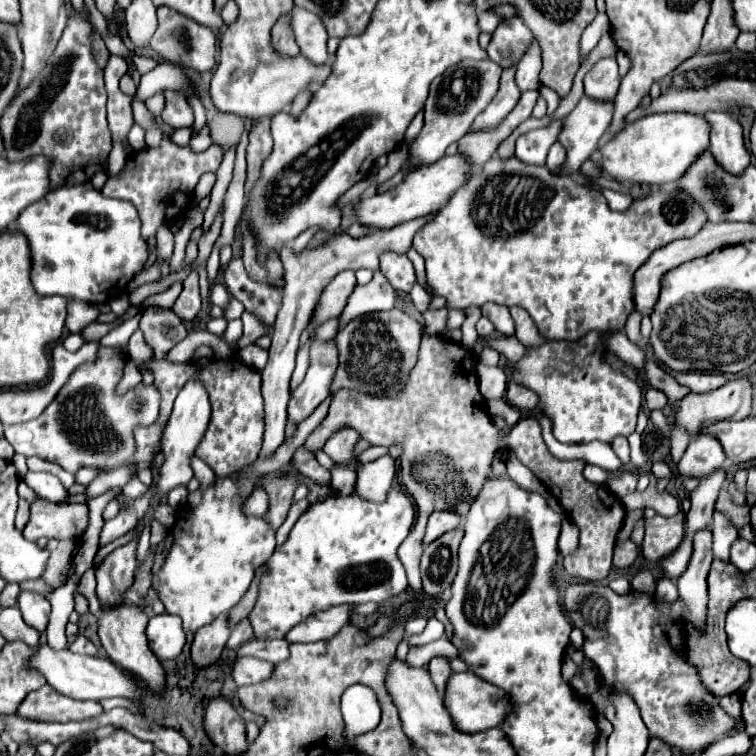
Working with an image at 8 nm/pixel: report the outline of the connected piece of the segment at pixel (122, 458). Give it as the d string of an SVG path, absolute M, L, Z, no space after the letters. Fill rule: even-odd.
M99 346L97 358L93 362L81 364L59 390L55 400L45 408L45 412L27 422L5 428L5 438L23 456L39 456L43 460L59 464L63 470L75 474L79 468L89 466L99 472L109 472L117 466L133 460L135 454L135 426L151 426L159 418L161 394L153 384L137 384L129 388L123 396L117 394L117 384L123 376L129 352L125 346L107 348ZM135 400L145 400L145 406L135 410ZM101 408L101 418L99 418Z

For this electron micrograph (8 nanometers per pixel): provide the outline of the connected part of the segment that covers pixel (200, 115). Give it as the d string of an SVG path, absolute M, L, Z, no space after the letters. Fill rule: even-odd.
M193 96L191 100L191 108L195 108L195 124L193 124L193 134L197 134L203 126L205 126L205 112L203 112L203 104L199 104L199 100L195 100Z

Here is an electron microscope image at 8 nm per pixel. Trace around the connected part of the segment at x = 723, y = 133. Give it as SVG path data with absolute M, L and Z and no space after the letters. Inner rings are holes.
M705 112L711 120L711 148L715 162L729 174L741 176L751 164L751 156L743 144L743 128L731 114Z

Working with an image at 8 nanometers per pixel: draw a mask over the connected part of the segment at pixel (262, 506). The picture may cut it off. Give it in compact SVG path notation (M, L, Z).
M257 488L251 494L251 500L247 500L247 512L255 512L255 516L263 516L269 510L269 496L263 488Z

